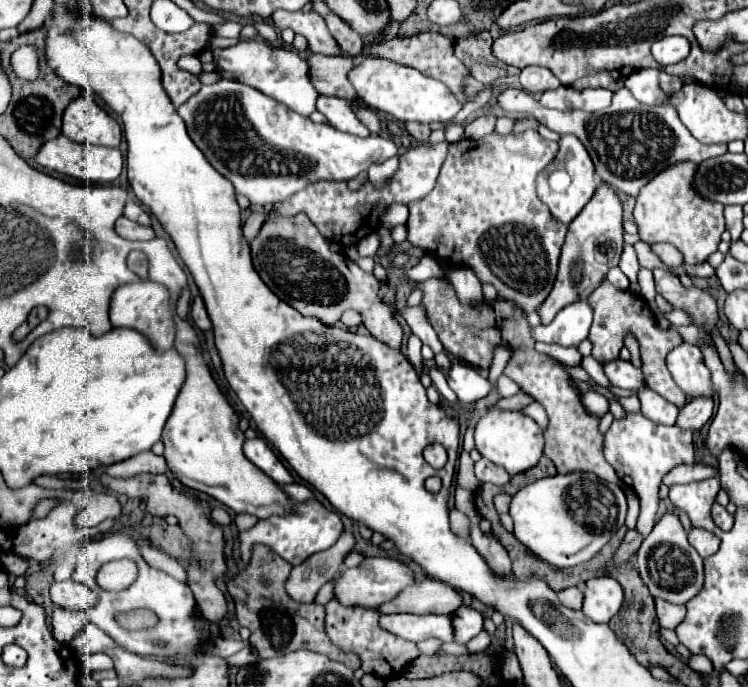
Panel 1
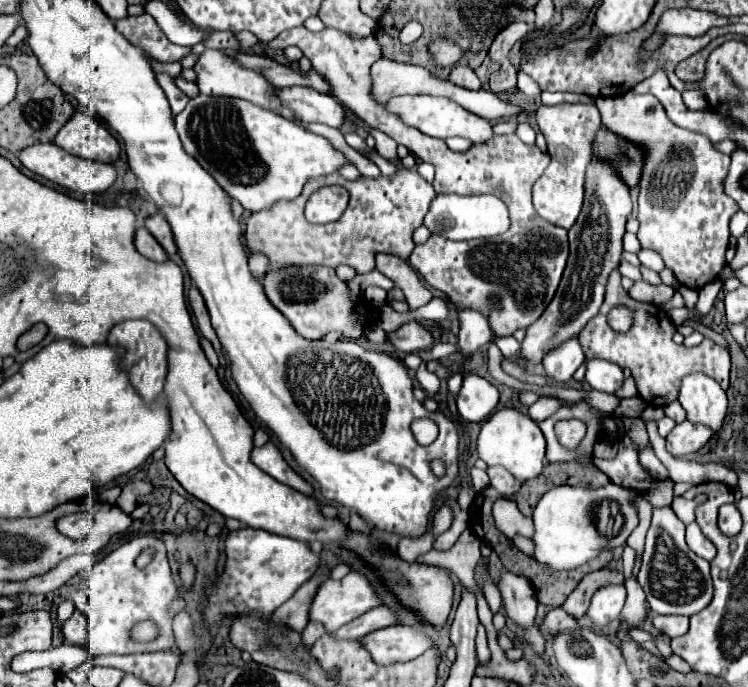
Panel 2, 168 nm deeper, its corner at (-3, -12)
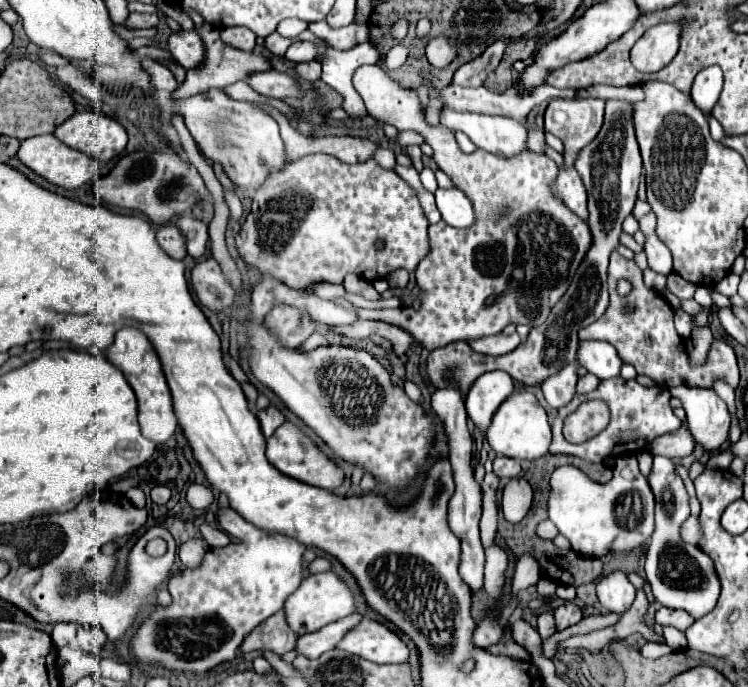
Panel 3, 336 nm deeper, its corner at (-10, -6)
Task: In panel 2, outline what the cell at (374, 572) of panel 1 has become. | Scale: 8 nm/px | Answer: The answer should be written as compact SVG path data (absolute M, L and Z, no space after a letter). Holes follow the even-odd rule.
M349 572L345 578L341 580L325 580L313 600L309 618L311 620L319 620L325 624L325 630L335 632L341 626L349 624L351 620L363 616L363 612L369 612L371 608L377 608L379 604L383 604L383 600L379 598L379 594L371 588L371 582L361 574L361 572Z

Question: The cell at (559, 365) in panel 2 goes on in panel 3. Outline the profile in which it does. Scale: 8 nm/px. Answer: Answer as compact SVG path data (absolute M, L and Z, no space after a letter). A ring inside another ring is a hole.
M578 362L564 366L564 370L560 370L556 376L550 376L550 378L546 378L546 382L542 382L544 398L554 410L566 406L574 398L576 380L578 380L576 368L578 368Z

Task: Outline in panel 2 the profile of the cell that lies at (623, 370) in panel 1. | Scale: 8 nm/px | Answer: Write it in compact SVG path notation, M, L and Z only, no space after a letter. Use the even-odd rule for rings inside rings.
M587 360L585 380L593 390L615 394L623 386L625 376L617 364L605 360Z

